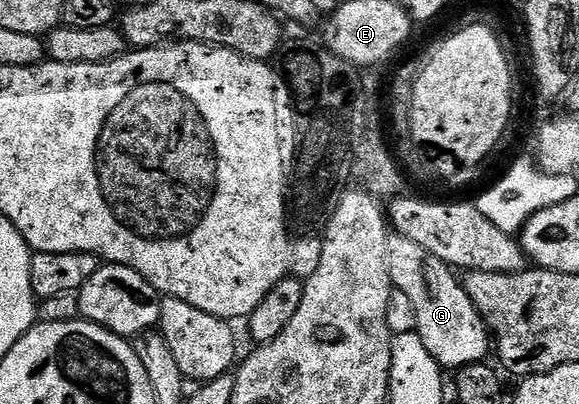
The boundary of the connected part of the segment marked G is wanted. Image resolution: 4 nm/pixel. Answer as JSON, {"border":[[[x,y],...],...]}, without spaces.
{"border":[[[390,235],[387,242],[387,266],[393,287],[403,290],[415,306],[417,331],[427,346],[427,354],[445,370],[466,368],[471,364],[482,363],[491,352],[491,332],[485,319],[465,293],[464,283],[456,280],[454,269],[444,264],[435,254],[423,250],[407,238]]]}

